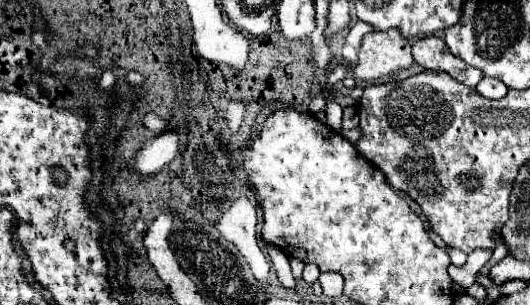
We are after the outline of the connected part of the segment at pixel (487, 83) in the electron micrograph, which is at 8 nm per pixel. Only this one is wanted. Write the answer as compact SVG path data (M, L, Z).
M484 76L484 78L478 82L476 90L478 90L484 98L490 98L490 100L498 100L498 98L506 96L506 92L508 92L508 88L502 86L502 82L498 82L496 78L490 78L490 76Z

